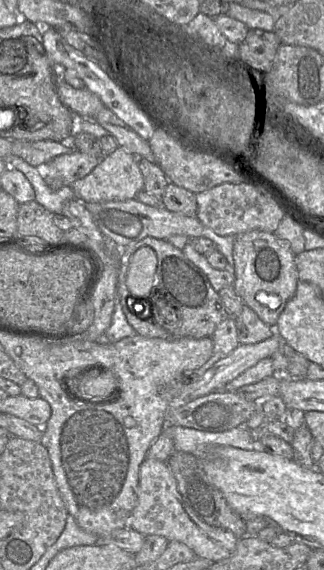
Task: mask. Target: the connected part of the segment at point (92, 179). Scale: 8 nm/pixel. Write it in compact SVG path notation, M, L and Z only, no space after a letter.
M121 147L110 155L102 157L91 173L69 185L74 192L75 199L83 203L134 199L144 188L144 179L138 166L138 159Z

